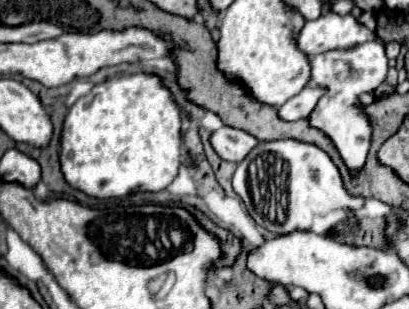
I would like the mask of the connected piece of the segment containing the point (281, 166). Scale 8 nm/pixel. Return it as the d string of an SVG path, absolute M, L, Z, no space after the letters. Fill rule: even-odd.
M295 139L259 141L253 153L249 153L249 157L245 157L245 161L237 165L233 173L233 189L243 199L253 221L277 235L309 231L315 217L345 207L357 209L357 213L363 215L363 225L371 225L373 233L377 235L381 229L381 221L389 211L387 205L381 201L367 203L361 197L351 195L345 189L341 173L329 155L317 145L301 143ZM277 193L287 193L287 209L283 221L277 221Z

